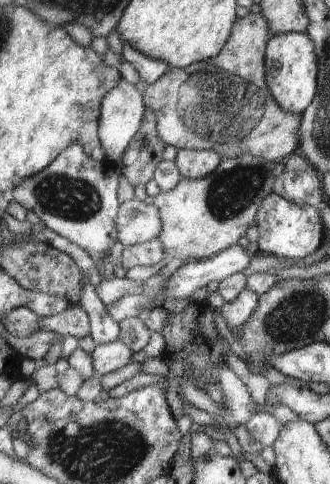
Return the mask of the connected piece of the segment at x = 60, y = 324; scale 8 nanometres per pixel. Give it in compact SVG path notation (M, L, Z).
M79 305L70 306L65 312L50 317L42 317L37 331L54 332L63 337L72 335L83 339L91 334L89 315Z

